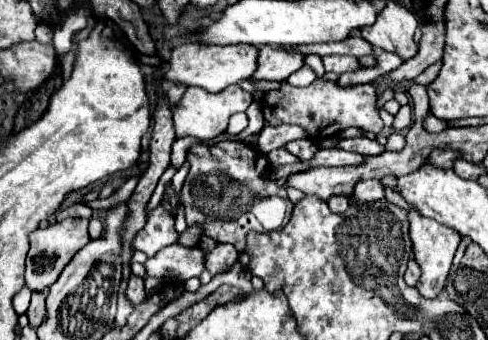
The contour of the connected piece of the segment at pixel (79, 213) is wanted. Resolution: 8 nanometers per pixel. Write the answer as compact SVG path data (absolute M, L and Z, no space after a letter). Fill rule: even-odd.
M71 205L71 207L67 207L67 209L61 209L61 211L57 211L57 221L61 221L61 219L65 219L65 217L91 217L93 215L93 211L91 211L91 207L87 207L87 205Z

